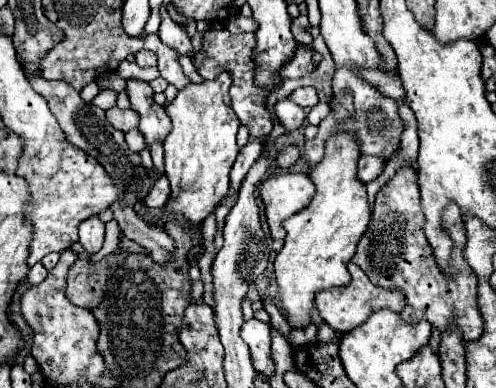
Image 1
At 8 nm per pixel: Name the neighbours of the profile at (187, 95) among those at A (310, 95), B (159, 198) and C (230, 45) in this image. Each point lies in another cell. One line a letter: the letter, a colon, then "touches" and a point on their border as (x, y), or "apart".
A: apart
B: touches (169, 188)
C: touches (228, 93)

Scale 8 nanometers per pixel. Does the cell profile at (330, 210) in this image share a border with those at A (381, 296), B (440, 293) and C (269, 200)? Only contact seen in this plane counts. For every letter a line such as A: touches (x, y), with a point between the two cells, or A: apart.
A: touches (334, 286)
B: touches (363, 233)
C: touches (302, 208)

